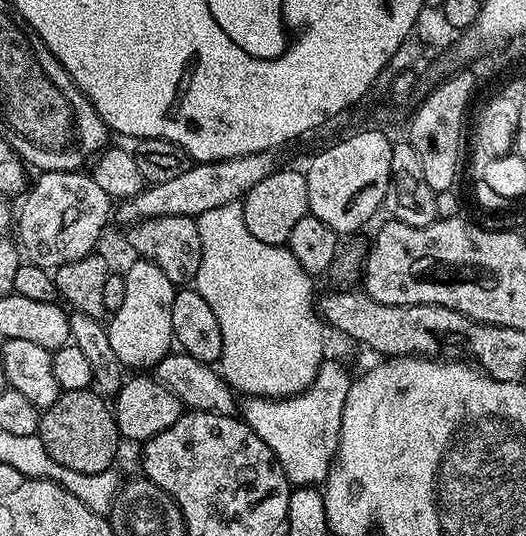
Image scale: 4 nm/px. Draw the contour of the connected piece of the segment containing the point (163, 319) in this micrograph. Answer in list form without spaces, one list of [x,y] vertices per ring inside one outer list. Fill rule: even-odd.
[[[141,257],[132,261],[136,262],[130,263],[128,270],[123,271],[126,293],[122,300],[122,308],[111,311],[106,329],[110,336],[110,344],[123,366],[155,368],[174,346],[170,308],[174,304],[178,286],[170,280],[170,276],[166,276],[166,272],[162,272],[162,268],[158,268],[158,264],[147,262]]]

